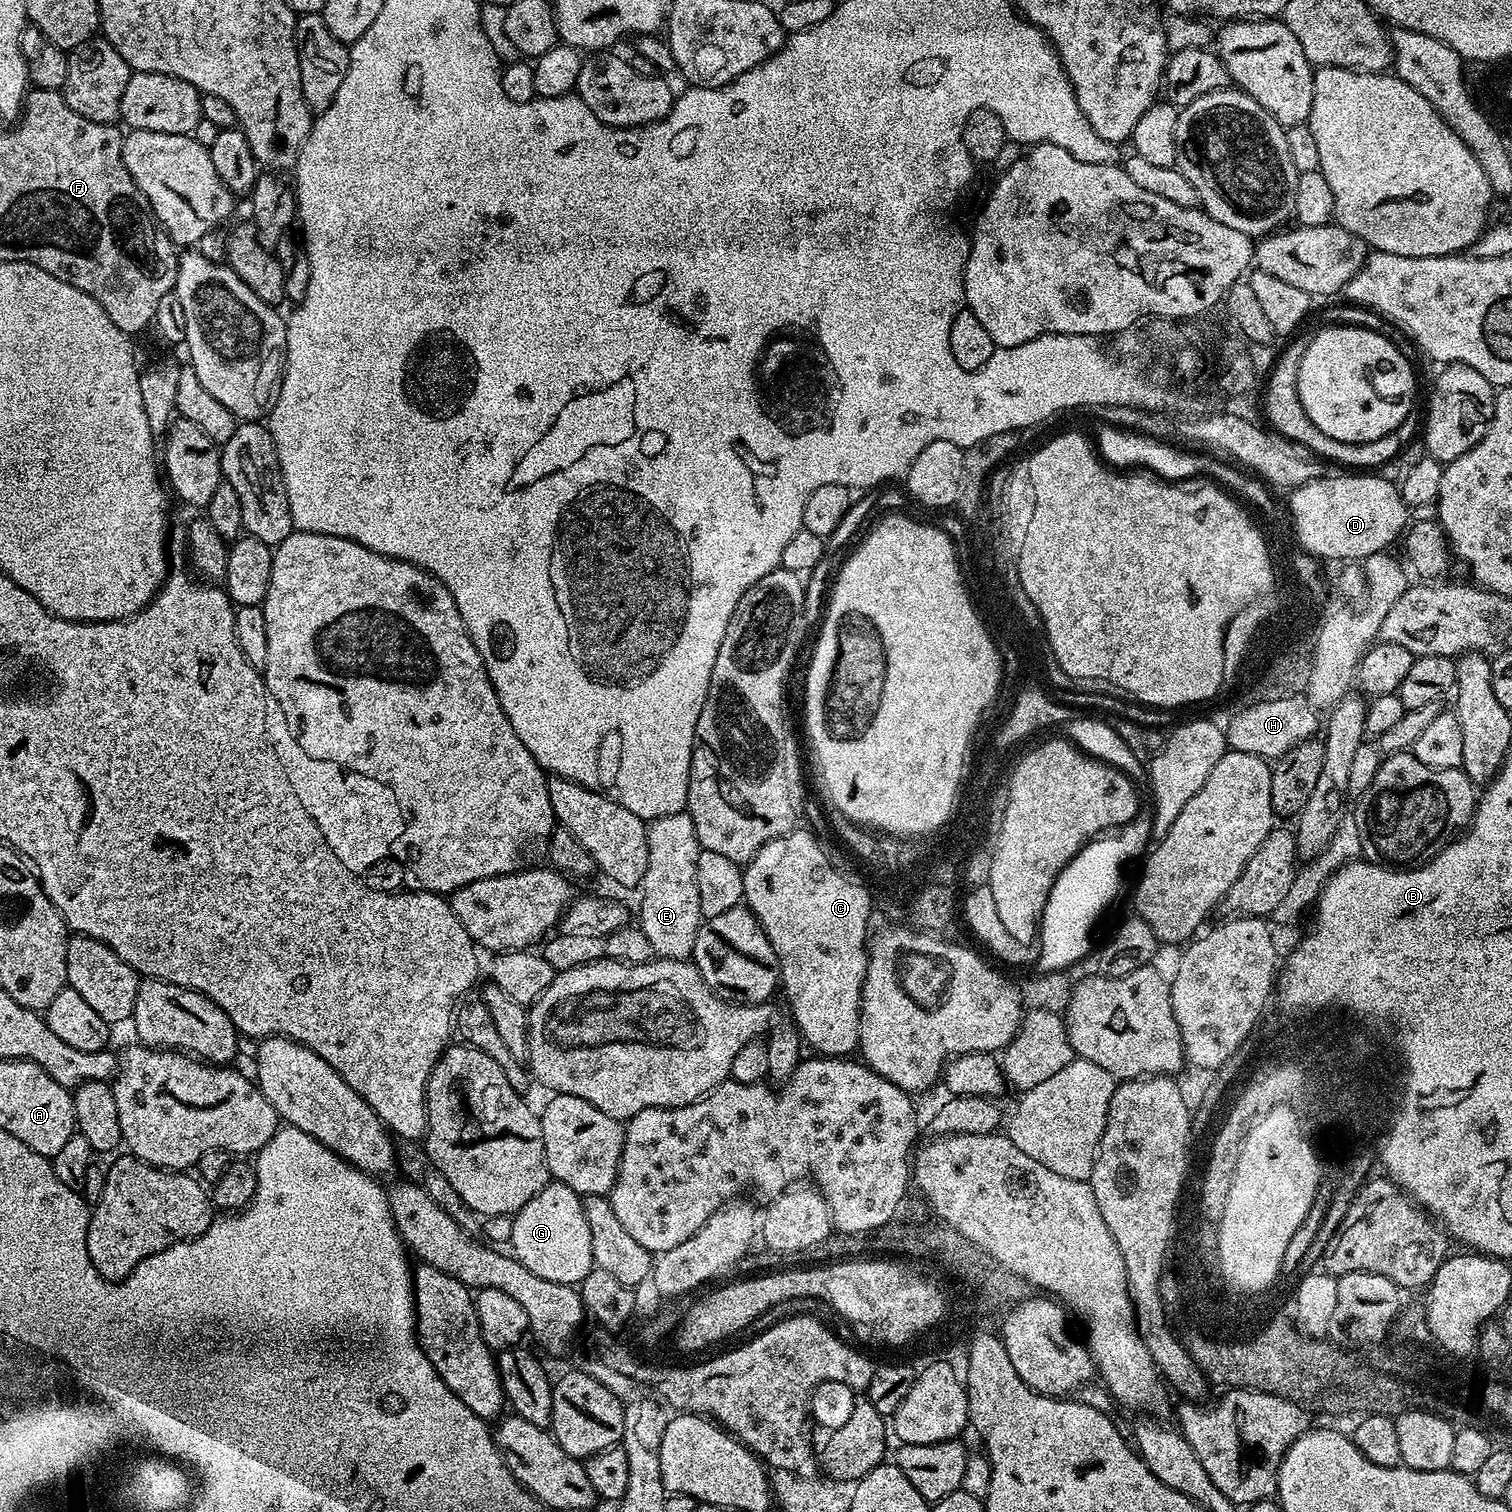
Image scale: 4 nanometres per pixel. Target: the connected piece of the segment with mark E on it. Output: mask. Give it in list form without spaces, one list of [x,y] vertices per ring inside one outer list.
[[[687,810],[659,816],[648,824],[646,874],[638,885],[639,891],[644,891],[638,927],[646,934],[653,953],[665,960],[688,960],[694,950],[694,938],[702,923],[696,877],[701,851],[692,815]]]

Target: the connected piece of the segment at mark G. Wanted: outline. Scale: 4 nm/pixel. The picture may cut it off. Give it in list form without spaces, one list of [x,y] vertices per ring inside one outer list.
[[[549,1182],[522,1210],[511,1217],[511,1255],[538,1278],[559,1284],[579,1285],[594,1267],[590,1250],[590,1226],[586,1226],[584,1201],[570,1186]]]

